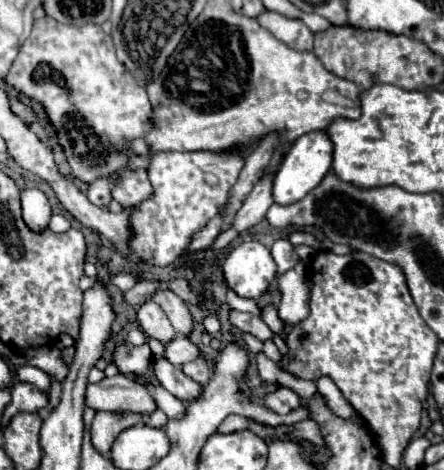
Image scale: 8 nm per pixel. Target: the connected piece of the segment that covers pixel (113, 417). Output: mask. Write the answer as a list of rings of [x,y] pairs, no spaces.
[[[96,412],[90,434],[92,444],[100,454],[108,454],[114,438],[136,424],[146,424],[150,414],[120,414],[120,412]]]

